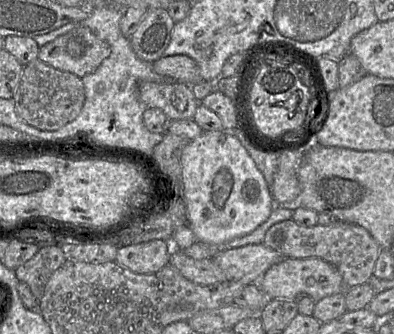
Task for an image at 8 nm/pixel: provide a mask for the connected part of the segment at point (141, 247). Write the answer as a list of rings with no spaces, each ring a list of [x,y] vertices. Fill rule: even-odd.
[[[150,240],[118,248],[115,261],[139,274],[154,273],[168,265],[171,243],[165,240]]]

